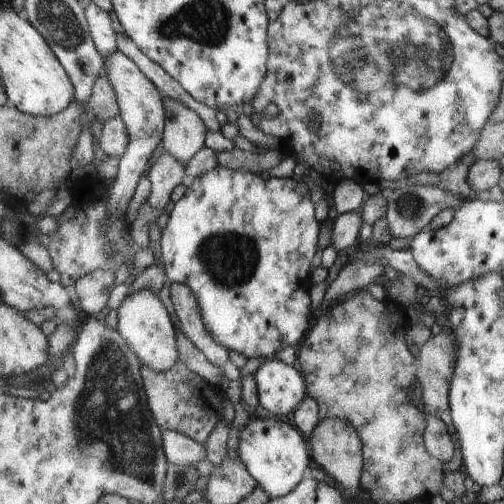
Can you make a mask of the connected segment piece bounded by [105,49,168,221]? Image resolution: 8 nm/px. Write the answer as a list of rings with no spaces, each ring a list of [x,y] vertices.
[[[120,49],[112,56],[106,57],[107,76],[117,90],[119,102],[121,103],[122,118],[126,121],[131,136],[131,143],[128,152],[121,158],[118,176],[110,186],[109,210],[112,219],[122,221],[126,219],[126,212],[136,196],[136,190],[140,186],[142,176],[148,172],[148,164],[154,153],[160,148],[160,144],[165,140],[165,128],[167,125],[167,108],[165,105],[165,95],[154,84],[154,81]]]

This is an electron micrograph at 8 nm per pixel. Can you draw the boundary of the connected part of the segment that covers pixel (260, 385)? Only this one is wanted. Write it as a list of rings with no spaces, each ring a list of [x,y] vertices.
[[[267,360],[260,366],[254,378],[257,382],[259,404],[268,412],[290,418],[290,412],[302,402],[306,386],[294,365],[282,361]]]

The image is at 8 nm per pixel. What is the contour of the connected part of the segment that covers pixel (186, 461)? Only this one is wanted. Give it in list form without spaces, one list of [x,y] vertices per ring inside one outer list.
[[[165,431],[165,451],[172,465],[196,466],[206,459],[206,445],[178,431]]]

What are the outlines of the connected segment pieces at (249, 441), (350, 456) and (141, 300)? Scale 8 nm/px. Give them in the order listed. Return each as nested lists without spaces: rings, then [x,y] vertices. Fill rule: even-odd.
[[[252,415],[248,424],[243,427],[237,455],[257,486],[269,494],[269,498],[285,497],[301,484],[308,472],[310,456],[304,438],[286,421],[270,420],[267,417]]]
[[[322,418],[308,436],[310,437],[310,446],[313,446],[316,467],[324,469],[338,485],[348,490],[349,494],[359,497],[359,484],[362,474],[362,444],[360,444],[358,434],[352,428],[352,424],[346,420],[340,420],[340,418]]]
[[[139,290],[132,293],[119,308],[119,331],[138,355],[142,366],[148,365],[159,373],[168,373],[181,362],[179,330],[172,322],[172,316],[153,290]]]

